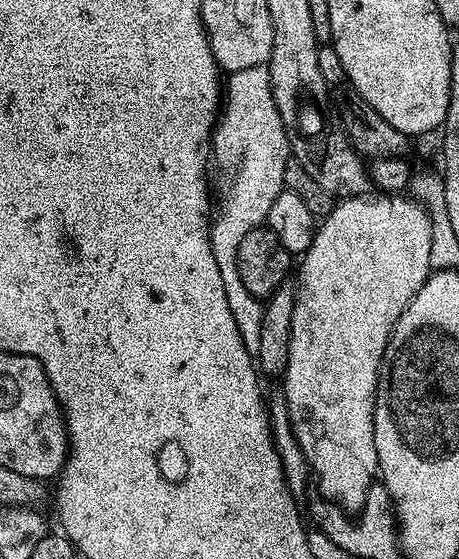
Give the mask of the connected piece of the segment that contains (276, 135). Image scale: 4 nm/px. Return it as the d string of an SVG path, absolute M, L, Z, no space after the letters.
M269 65L253 66L243 70L233 71L230 78L224 82L224 109L220 119L212 131L212 150L218 154L238 154L238 171L234 174L234 183L226 194L226 203L222 206L222 212L213 219L210 227L210 243L212 252L216 256L216 264L220 268L220 280L224 280L224 296L228 296L228 308L232 308L232 316L236 320L236 328L240 328L240 336L244 340L244 348L251 356L257 356L260 352L260 324L264 324L264 306L259 299L244 288L244 280L240 280L238 271L238 249L240 240L248 236L248 232L259 229L266 222L268 212L272 208L276 196L286 186L286 167L291 165L292 151L290 138L286 135L286 129L282 123L280 112L276 108L274 94L270 90Z

